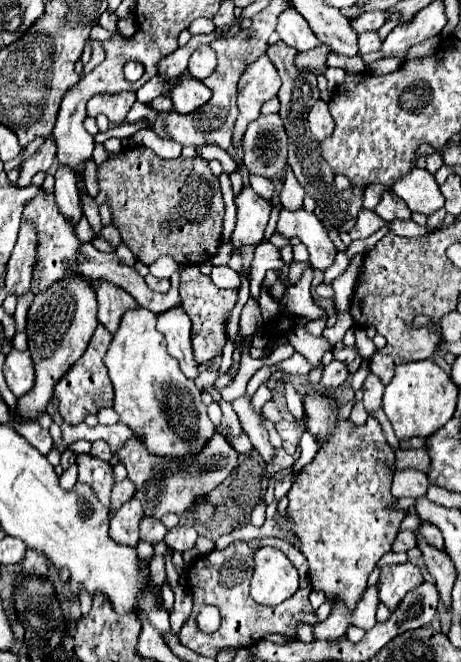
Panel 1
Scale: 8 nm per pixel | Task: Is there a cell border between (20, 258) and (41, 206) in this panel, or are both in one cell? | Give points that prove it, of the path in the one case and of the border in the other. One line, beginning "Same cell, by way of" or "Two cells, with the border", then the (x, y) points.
Two cells, with the border (22, 217), (26, 217), (26, 219), (32, 220), (35, 223), (37, 229), (38, 249), (36, 255), (36, 264), (34, 265), (34, 275)

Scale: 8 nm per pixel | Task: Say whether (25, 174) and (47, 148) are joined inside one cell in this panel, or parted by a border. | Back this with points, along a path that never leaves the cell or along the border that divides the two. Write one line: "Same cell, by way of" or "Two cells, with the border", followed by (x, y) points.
Same cell, by way of (38, 162)

